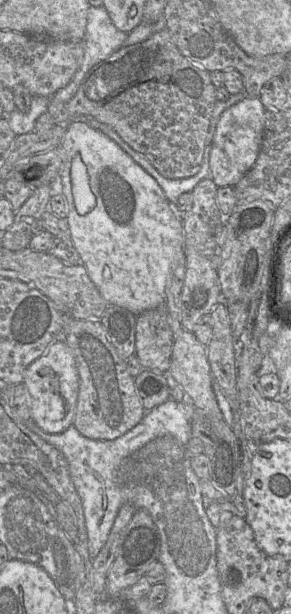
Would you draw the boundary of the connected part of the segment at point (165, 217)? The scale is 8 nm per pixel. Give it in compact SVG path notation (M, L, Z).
M73 121L67 126L60 149L63 154L63 164L60 170L60 176L50 184L50 196L63 194L66 198L68 205L66 220L71 239L80 256L80 263L86 267L90 279L108 305L117 305L126 308L136 315L147 310L164 306L166 301L165 291L167 277L171 269L174 255L178 251L181 251L181 248L184 248L184 230L182 219L170 209L169 201L165 197L161 187L156 180L137 164L116 142L99 130L93 129L83 122Z

